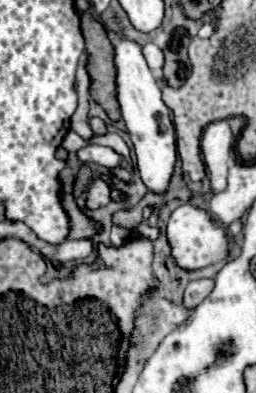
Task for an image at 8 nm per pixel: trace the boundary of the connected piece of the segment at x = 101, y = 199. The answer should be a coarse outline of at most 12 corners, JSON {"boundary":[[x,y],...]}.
{"boundary":[[98,180],[98,190],[86,192],[86,208],[102,208],[110,202],[108,184]]}

